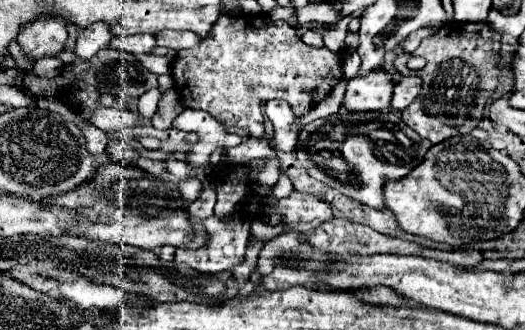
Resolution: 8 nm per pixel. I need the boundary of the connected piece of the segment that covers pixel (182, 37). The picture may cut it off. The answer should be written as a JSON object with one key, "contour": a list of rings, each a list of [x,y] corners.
{"contour":[[[165,31],[165,33],[157,35],[157,45],[163,45],[163,47],[175,49],[175,51],[195,47],[195,45],[199,45],[199,41],[201,41],[201,37],[195,35],[193,31]]]}

